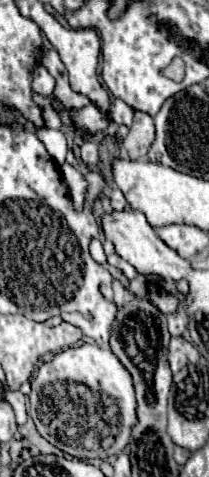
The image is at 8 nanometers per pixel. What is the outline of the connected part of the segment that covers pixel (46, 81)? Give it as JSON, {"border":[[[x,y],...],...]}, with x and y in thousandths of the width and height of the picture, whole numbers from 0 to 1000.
{"border":[[[182,132],[153,149],[153,187],[191,199],[249,199],[258,191],[258,166],[201,132]]]}

